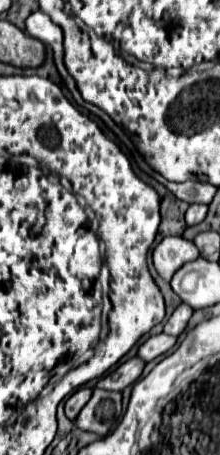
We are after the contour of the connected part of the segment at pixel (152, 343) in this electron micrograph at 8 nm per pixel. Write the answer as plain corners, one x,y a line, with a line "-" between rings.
159,333
159,335
151,335
141,347
139,347
139,357
143,361
151,361
163,353
167,353
169,349
173,349
175,345
175,337
171,335
165,335
165,333

